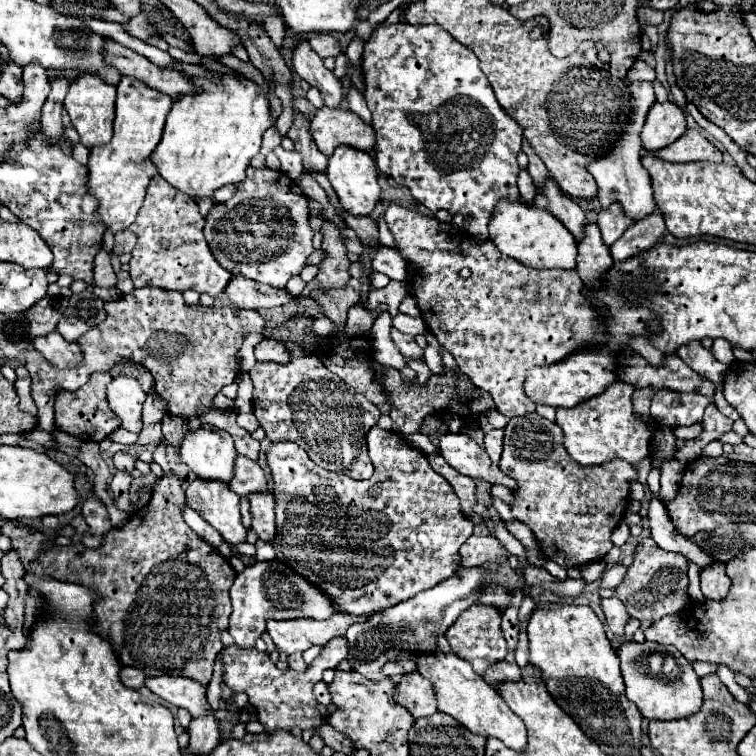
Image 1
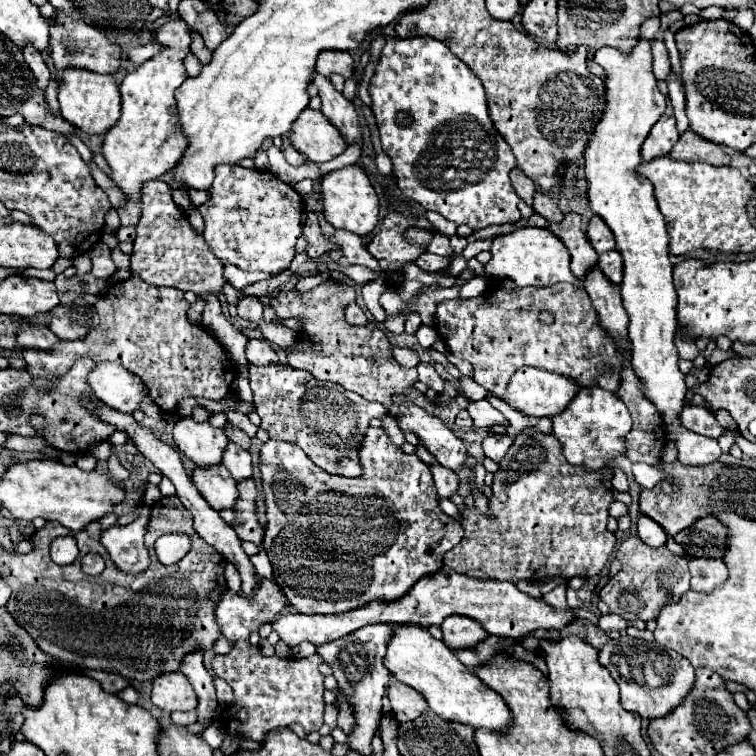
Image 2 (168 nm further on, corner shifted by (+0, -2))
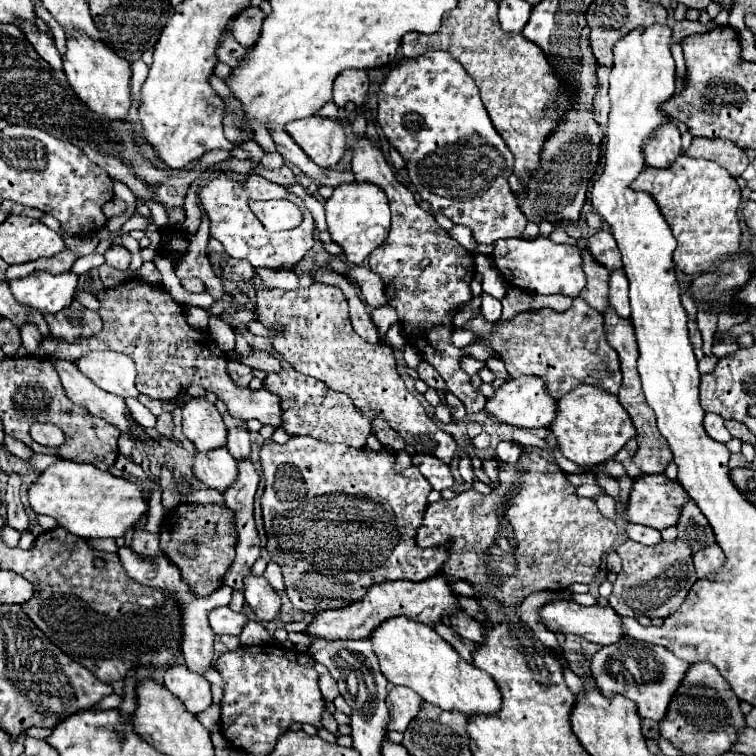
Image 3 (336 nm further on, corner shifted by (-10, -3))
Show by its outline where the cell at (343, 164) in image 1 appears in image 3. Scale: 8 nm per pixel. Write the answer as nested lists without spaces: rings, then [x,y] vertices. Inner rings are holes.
[[[352,181],[336,187],[324,207],[332,241],[342,247],[350,263],[362,263],[388,237],[390,229],[388,197],[384,197],[384,191],[376,189],[376,185],[368,185],[368,181],[366,183]]]

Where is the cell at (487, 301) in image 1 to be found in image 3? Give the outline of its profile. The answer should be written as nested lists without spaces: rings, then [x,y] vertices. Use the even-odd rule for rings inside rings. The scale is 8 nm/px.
[[[576,297],[572,307],[564,313],[544,307],[522,311],[510,321],[494,323],[488,323],[482,313],[476,313],[468,319],[464,329],[472,331],[478,341],[484,341],[506,363],[510,379],[540,375],[550,393],[558,399],[580,385],[596,385],[608,393],[618,393],[622,385],[618,353],[606,341],[602,315],[580,297]]]

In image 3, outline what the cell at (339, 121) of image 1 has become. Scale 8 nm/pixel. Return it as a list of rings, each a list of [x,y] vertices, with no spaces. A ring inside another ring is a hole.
[[[312,115],[284,125],[290,137],[320,167],[334,167],[346,153],[346,139],[334,119]]]

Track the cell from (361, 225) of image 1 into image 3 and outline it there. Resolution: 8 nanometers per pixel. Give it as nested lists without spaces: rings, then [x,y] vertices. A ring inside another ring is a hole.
[[[399,322],[395,323],[390,327],[390,329],[388,329],[386,339],[388,339],[394,349],[404,348],[406,345],[406,338],[404,333],[402,333],[402,327]]]

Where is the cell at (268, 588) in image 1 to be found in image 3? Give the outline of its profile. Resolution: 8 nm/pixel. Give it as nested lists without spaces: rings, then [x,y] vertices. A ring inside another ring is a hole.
[[[218,607],[210,613],[210,627],[214,629],[216,635],[228,633],[228,635],[240,635],[244,625],[246,625],[246,615],[236,613],[230,607]]]

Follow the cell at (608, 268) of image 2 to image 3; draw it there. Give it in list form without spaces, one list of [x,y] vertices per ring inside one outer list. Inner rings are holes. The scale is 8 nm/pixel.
[[[624,269],[610,271],[610,305],[620,313],[620,317],[630,317],[630,303],[628,303],[628,277]]]

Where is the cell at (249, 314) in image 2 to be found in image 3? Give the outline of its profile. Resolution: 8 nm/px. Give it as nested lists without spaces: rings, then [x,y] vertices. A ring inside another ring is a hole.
[[[248,309],[236,311],[234,314],[227,314],[224,312],[220,315],[220,317],[231,327],[238,327],[238,325],[248,325],[250,321],[256,321],[256,313],[254,313],[254,311],[248,311]]]

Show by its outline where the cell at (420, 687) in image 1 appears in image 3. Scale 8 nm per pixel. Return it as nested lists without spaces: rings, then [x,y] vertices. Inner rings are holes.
[[[394,685],[394,687],[390,687],[386,703],[388,703],[390,715],[392,715],[388,729],[402,733],[402,731],[406,731],[410,721],[418,715],[420,705],[424,701],[420,701],[420,697],[416,697],[416,693],[412,693],[412,689],[404,689],[404,687]]]

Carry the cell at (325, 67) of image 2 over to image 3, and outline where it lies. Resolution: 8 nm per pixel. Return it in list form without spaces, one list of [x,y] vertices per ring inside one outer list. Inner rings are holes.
[[[346,69],[334,81],[334,103],[344,107],[346,101],[354,101],[358,107],[364,105],[368,93],[368,75],[364,69]]]

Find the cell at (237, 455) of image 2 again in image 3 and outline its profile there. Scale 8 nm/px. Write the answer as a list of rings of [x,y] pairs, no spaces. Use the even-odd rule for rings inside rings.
[[[238,427],[228,429],[228,445],[226,447],[234,455],[234,459],[238,459],[238,461],[250,459],[250,455],[252,455],[250,437],[248,437],[246,429],[238,429]]]

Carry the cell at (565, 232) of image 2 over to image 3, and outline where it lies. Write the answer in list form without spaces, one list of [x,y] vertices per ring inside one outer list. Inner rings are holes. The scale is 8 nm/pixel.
[[[586,247],[580,249],[584,259],[584,273],[586,273],[586,287],[580,291],[580,297],[590,303],[596,311],[604,313],[608,307],[608,275],[610,271],[604,269],[598,261],[592,261],[592,253]]]

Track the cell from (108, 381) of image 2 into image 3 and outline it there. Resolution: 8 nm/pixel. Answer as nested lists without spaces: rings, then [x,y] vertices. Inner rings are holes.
[[[94,351],[78,359],[76,365],[86,377],[90,377],[100,389],[106,389],[108,393],[116,393],[122,399],[140,395],[134,385],[134,361],[122,353]]]

